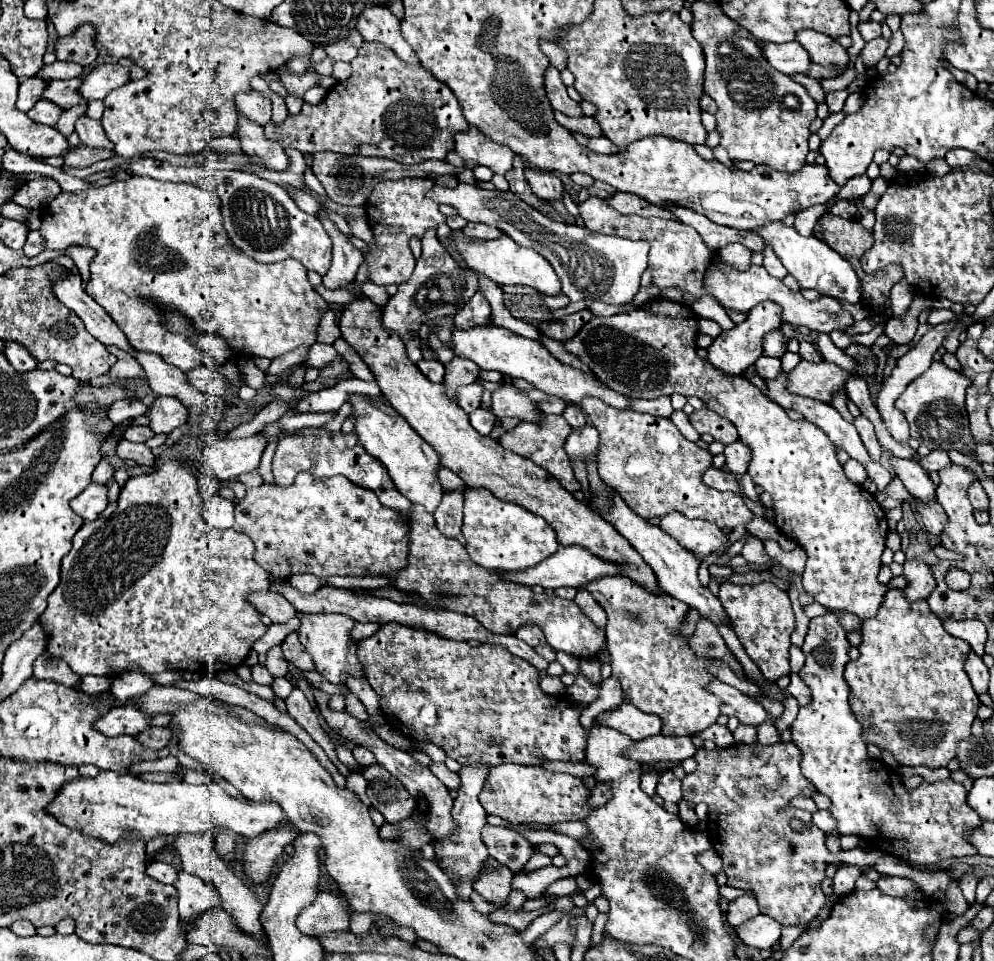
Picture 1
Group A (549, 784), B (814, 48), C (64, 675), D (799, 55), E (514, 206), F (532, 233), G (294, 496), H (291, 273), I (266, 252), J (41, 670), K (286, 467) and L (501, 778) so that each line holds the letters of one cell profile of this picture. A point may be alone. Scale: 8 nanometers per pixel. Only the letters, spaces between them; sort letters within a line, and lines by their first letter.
A L
B
C J
D
E F
G
H
I
K

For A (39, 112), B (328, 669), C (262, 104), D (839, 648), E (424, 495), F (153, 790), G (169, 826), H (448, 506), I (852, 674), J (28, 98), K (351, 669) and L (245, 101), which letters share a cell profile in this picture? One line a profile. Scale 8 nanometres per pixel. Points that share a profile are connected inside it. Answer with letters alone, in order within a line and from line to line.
A
B K
C L
D
E
F G
H
I
J

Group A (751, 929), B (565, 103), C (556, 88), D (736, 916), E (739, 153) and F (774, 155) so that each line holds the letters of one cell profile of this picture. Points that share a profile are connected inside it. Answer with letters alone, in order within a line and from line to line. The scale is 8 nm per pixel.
A
B C
D
E F

